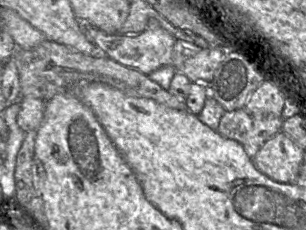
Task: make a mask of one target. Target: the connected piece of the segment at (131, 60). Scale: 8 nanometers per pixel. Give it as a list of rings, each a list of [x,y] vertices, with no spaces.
[[[150,19],[147,29],[139,34],[107,34],[95,27],[86,28],[86,34],[106,57],[126,67],[136,69],[144,75],[149,75],[155,70],[173,63],[173,50],[177,40],[162,28],[156,19]]]

